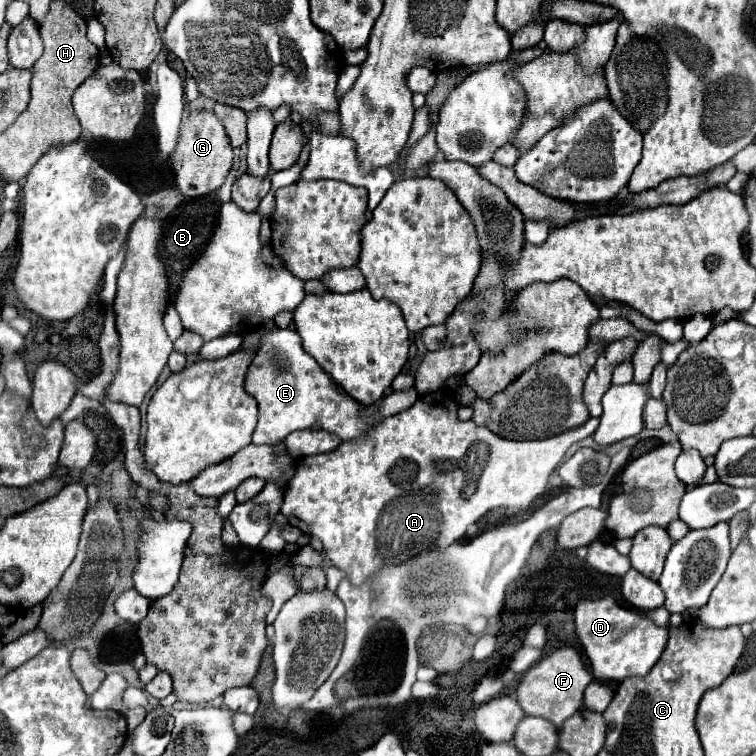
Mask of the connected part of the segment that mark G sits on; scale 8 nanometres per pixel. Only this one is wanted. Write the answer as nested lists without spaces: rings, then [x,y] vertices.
[[[202,110],[184,120],[170,164],[174,173],[174,184],[184,196],[204,196],[224,184],[232,166],[232,146],[222,122],[214,116],[214,112]]]

